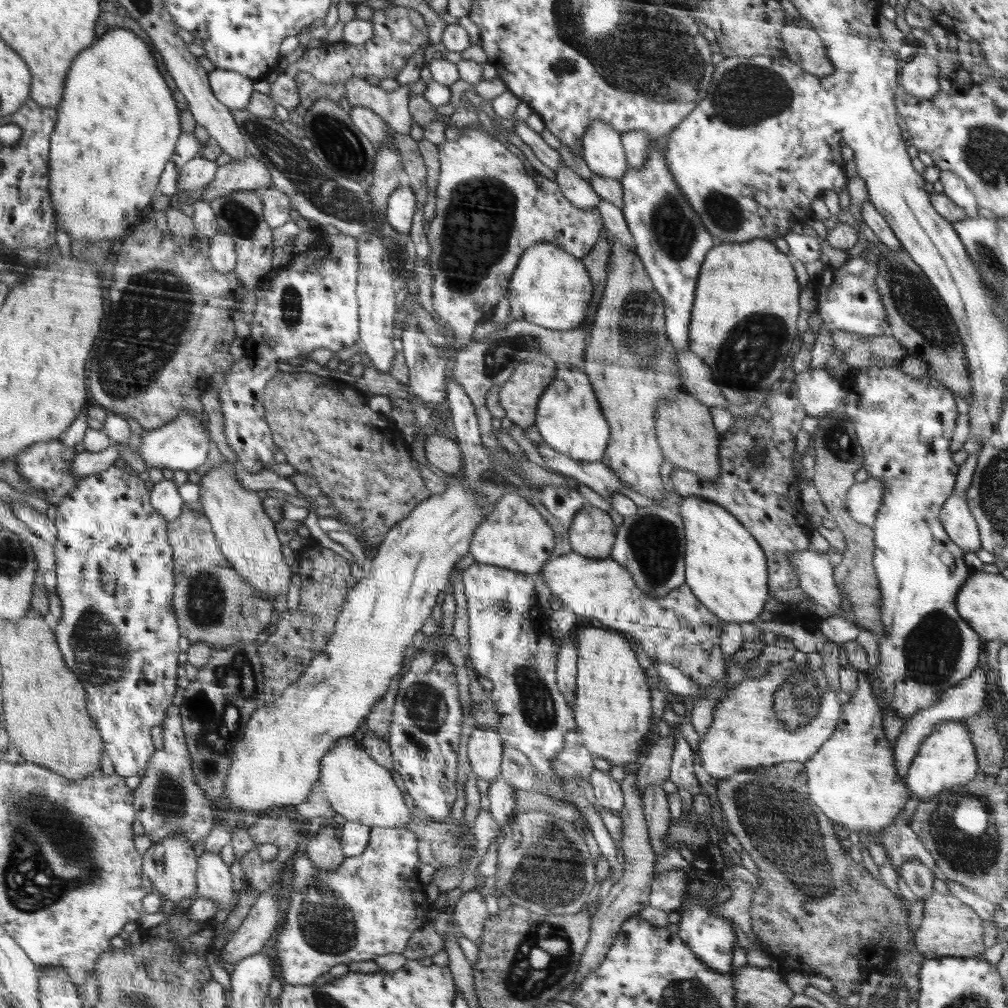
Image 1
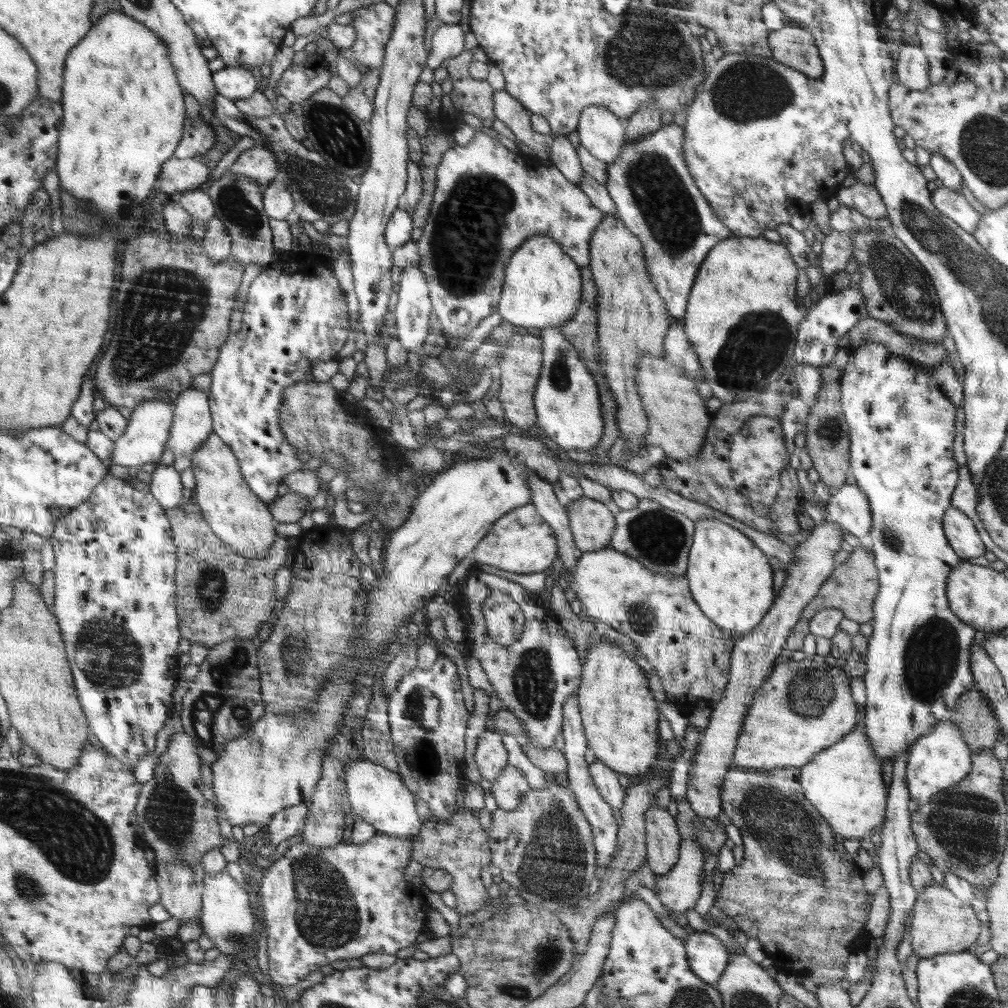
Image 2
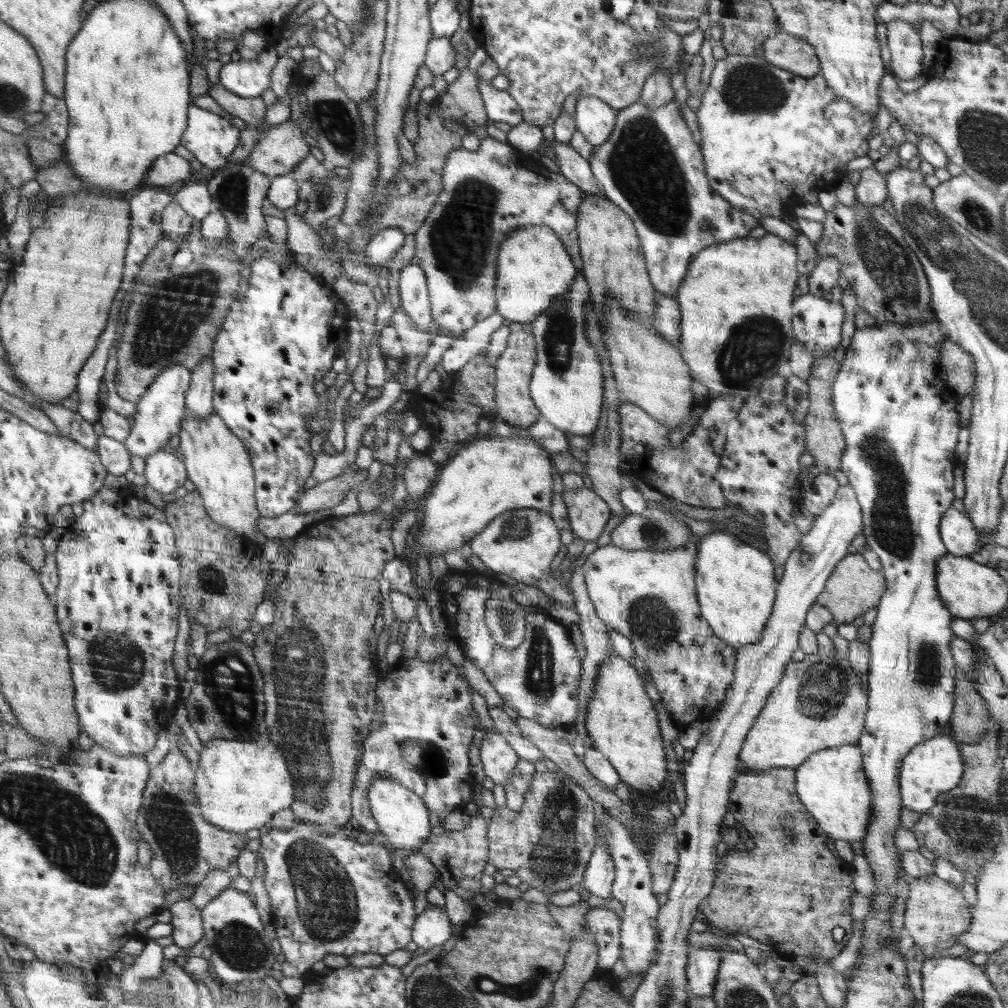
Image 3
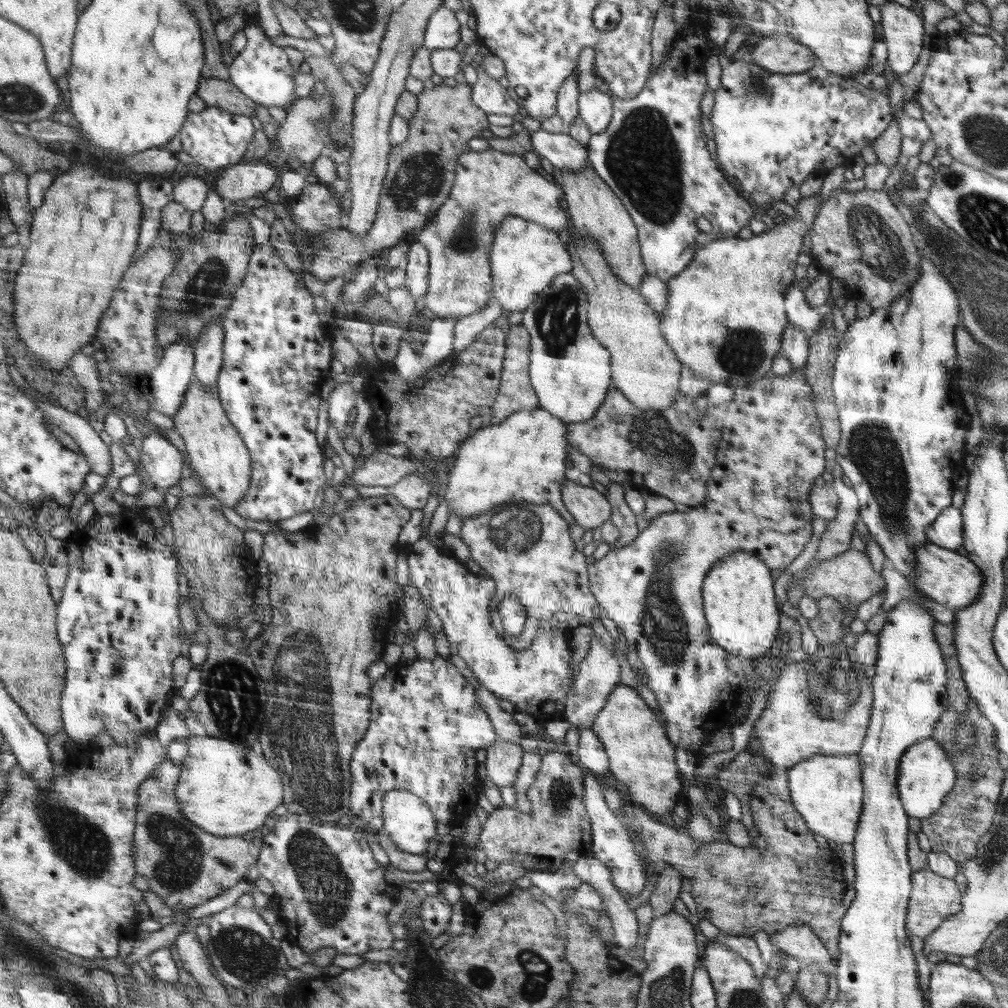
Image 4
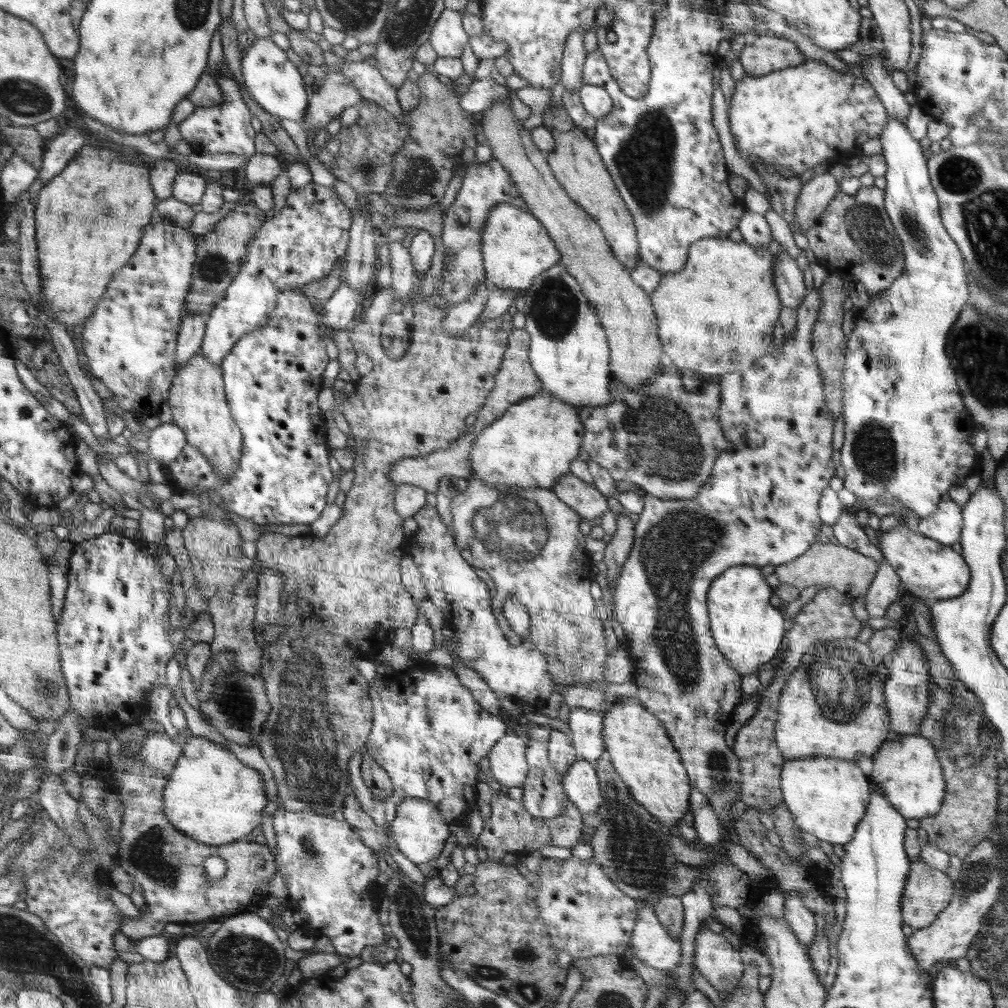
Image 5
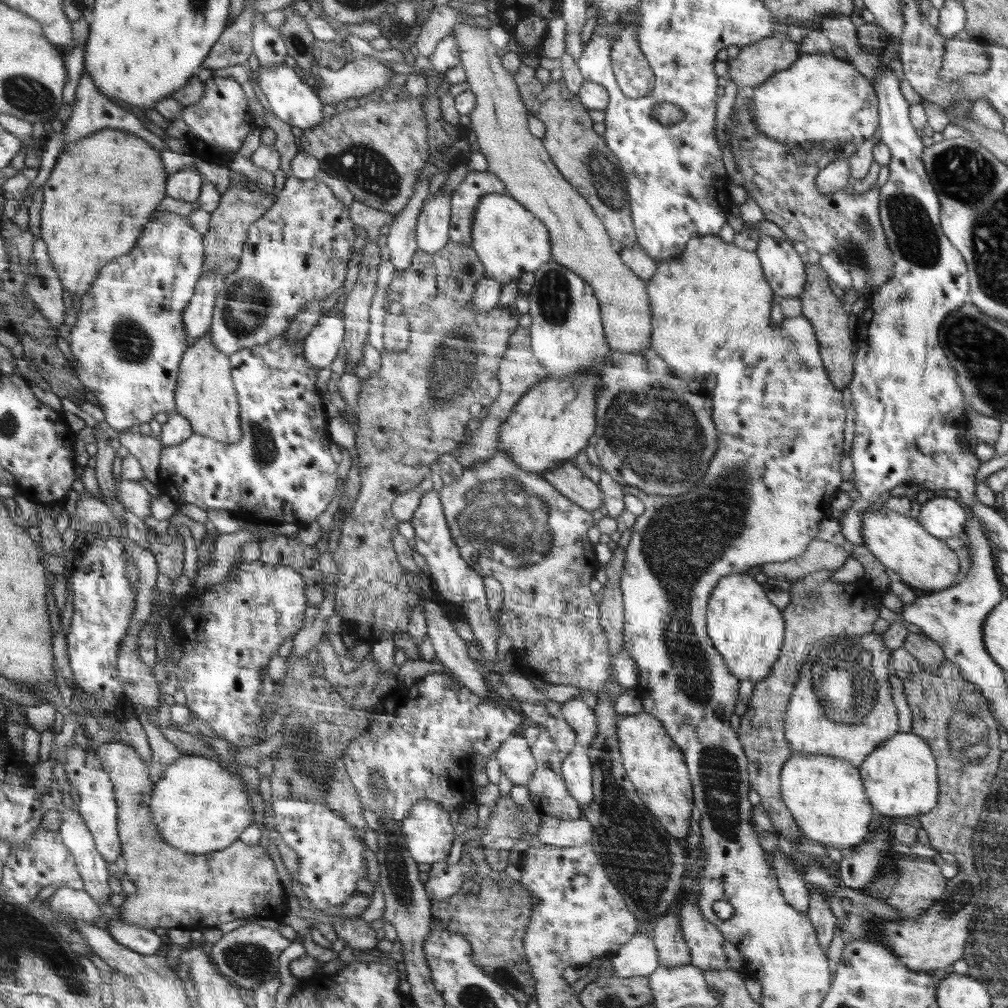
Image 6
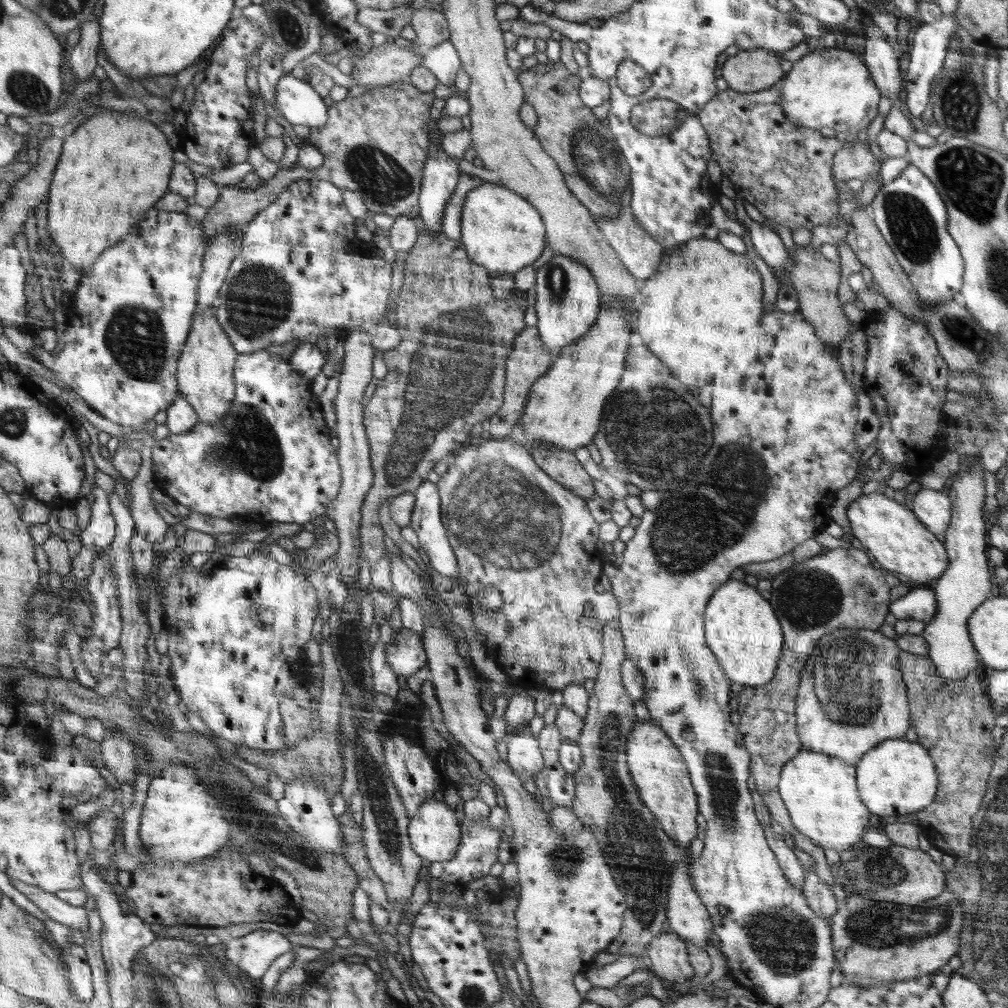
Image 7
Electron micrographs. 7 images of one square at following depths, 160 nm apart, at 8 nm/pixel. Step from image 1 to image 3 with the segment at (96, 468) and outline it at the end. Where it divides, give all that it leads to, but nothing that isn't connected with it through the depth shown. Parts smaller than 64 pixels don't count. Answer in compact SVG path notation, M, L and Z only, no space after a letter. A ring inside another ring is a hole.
M182 363L170 365L158 374L149 386L145 396L137 402L137 412L132 417L131 432L125 440L128 452L146 458L149 454L162 449L170 435L178 434L187 413L185 410L185 394L191 381L191 370Z

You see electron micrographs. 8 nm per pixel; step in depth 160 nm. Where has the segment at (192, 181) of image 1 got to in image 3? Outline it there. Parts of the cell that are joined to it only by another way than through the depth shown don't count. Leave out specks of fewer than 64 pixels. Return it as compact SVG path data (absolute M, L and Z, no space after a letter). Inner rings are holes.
M170 152L158 156L151 162L150 168L144 173L144 184L167 186L182 180L189 181L192 176L190 161Z

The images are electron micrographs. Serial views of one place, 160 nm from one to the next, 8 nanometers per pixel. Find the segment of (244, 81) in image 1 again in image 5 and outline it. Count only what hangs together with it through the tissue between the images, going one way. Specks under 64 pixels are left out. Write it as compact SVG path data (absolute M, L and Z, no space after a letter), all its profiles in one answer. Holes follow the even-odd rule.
M256 36L252 45L247 46L246 54L242 53L241 67L245 86L260 109L280 119L288 118L288 120L303 123L306 107L310 104L308 94L304 90L302 76L298 74L296 66L286 58L284 50L280 49L270 38L257 38Z

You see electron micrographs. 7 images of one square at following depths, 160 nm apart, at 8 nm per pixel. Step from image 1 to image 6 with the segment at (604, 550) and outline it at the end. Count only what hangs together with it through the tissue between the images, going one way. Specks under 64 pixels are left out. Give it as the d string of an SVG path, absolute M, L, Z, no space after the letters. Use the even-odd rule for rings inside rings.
M572 460L562 461L561 465L545 470L544 477L578 506L590 512L600 508L602 494L598 486Z

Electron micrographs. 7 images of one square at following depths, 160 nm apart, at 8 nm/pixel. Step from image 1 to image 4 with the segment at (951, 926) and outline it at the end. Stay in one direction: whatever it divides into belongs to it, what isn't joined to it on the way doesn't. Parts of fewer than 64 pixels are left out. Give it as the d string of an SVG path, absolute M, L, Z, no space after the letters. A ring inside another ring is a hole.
M928 867L917 870L911 874L911 893L907 906L905 927L908 932L925 939L934 932L946 917L955 915L961 909L962 891L952 878L936 874Z

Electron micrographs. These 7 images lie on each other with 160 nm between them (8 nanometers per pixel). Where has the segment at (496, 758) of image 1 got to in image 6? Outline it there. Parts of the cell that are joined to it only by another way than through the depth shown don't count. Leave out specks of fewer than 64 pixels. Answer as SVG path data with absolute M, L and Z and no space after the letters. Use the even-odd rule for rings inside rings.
M513 734L508 737L496 750L497 760L500 764L501 774L506 775L514 785L527 785L533 778L537 770L537 761L534 758L533 751L524 736Z

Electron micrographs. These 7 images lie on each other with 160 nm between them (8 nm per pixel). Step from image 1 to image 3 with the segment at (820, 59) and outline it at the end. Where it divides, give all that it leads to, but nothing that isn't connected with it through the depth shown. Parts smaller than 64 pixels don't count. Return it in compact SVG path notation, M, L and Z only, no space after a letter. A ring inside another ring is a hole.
M777 29L775 35L765 41L761 54L766 61L782 67L800 77L810 78L821 70L816 48L806 39L795 37Z

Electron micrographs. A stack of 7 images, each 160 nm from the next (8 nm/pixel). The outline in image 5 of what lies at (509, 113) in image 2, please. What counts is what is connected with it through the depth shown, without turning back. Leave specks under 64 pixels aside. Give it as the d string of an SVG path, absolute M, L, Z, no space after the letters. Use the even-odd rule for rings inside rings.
M491 77L476 80L470 84L468 92L460 96L460 107L472 114L487 111L494 102L510 101L508 88L500 86Z

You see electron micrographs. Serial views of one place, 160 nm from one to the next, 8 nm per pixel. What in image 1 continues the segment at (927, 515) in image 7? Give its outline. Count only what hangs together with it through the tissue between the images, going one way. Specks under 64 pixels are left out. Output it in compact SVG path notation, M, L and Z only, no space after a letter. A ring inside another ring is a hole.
M953 492L943 504L940 522L956 546L968 553L981 550L979 528L966 498Z

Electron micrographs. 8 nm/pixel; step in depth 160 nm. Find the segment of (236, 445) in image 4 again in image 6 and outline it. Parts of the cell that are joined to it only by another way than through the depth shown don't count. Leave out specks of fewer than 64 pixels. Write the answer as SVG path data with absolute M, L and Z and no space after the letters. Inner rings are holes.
M209 332L184 352L176 390L176 412L188 419L195 435L206 435L226 444L241 440L240 404L230 358L214 346Z

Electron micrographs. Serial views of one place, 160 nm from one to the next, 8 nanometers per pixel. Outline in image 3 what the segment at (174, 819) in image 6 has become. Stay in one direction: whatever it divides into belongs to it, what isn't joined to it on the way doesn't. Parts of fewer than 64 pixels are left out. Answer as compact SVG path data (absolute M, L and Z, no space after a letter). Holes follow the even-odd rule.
M262 732L260 740L242 742L238 740L214 739L203 744L196 763L197 772L194 777L193 795L197 798L197 805L201 807L201 814L208 823L220 829L241 834L262 828L272 818L272 814L296 802L296 794L289 773L285 755L272 742L267 742Z

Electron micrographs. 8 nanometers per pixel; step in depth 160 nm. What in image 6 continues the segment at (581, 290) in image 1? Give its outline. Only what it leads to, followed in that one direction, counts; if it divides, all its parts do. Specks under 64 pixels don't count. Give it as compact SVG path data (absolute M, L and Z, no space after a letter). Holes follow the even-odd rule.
M508 194L482 196L472 221L471 246L484 264L486 276L504 285L518 283L521 276L540 269L552 255L548 227Z

